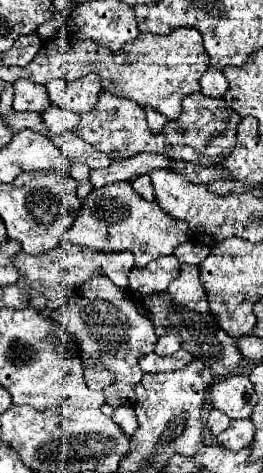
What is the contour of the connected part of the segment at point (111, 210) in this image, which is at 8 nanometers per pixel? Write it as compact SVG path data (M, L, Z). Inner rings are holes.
M119 182L97 188L87 196L73 226L63 234L62 241L95 248L101 252L127 250L133 252L135 266L147 266L151 260L173 254L179 244L192 240L191 231L185 222L171 220L171 216L165 214L157 202L143 200L139 194L135 194L129 182Z

